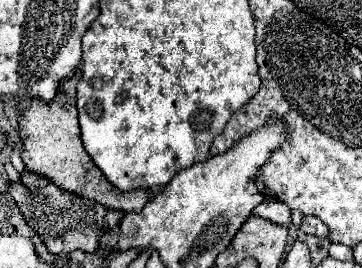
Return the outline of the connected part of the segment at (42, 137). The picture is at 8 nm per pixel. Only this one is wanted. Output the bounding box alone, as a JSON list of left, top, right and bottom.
[20,70,152,212]

